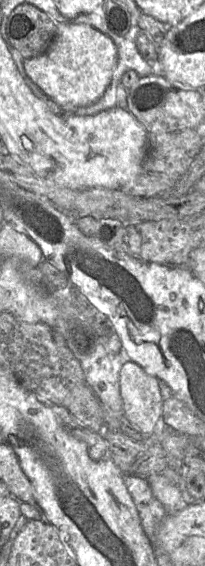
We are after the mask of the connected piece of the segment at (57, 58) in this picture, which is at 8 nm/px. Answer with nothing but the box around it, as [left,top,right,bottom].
[23,23,117,106]

